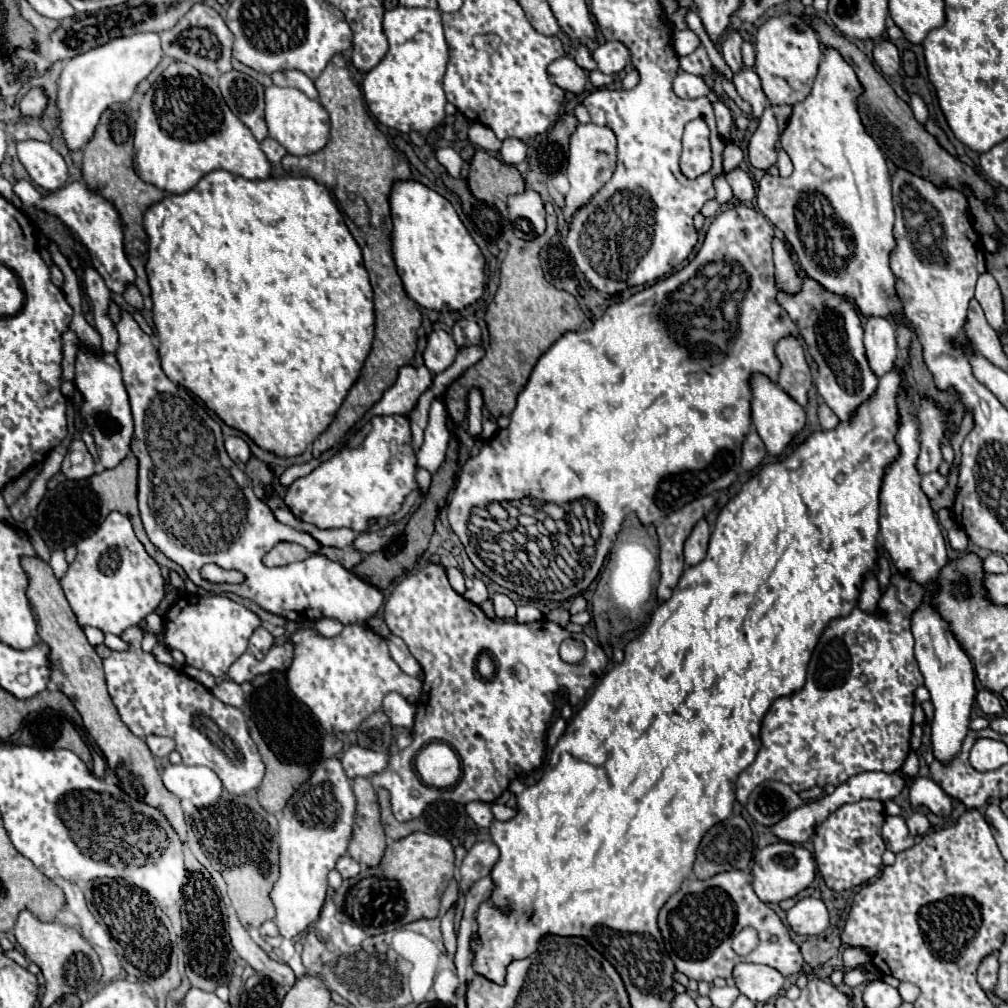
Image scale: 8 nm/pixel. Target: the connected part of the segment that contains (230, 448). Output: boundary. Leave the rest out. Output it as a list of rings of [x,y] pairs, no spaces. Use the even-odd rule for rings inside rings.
[[[228,437],[226,439],[226,451],[230,459],[238,465],[246,465],[250,459],[250,447],[242,437]]]

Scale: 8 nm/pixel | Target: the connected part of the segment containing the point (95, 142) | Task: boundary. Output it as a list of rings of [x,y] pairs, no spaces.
[[[116,103],[108,107],[100,117],[100,123],[96,127],[92,141],[84,147],[82,179],[90,191],[98,191],[104,199],[108,199],[116,207],[122,219],[122,225],[126,227],[126,231],[130,231],[130,235],[124,235],[126,257],[136,271],[136,287],[140,289],[144,297],[150,297],[150,287],[148,287],[148,279],[144,271],[146,257],[148,257],[148,237],[142,227],[142,215],[150,205],[158,203],[164,197],[164,193],[158,187],[138,179],[132,167],[132,161],[130,161],[132,159],[130,157],[130,131],[134,133],[134,115],[128,109],[128,105]]]

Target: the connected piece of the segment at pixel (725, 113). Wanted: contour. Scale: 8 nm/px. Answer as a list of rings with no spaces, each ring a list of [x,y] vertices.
[[[722,101],[714,103],[714,113],[718,117],[718,125],[722,125],[722,139],[728,143],[730,141],[730,131],[732,131],[732,113]]]

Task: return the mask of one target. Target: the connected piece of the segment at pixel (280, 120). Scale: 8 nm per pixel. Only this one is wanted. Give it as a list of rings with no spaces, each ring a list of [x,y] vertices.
[[[272,85],[266,89],[266,125],[270,137],[284,145],[292,155],[312,155],[320,151],[330,137],[330,119],[326,109],[294,87]]]

